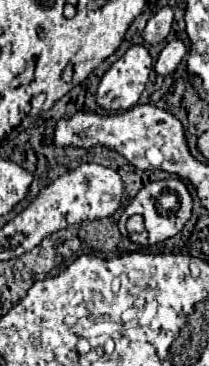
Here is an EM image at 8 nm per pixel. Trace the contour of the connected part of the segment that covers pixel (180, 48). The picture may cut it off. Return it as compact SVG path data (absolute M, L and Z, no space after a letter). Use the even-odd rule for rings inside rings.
M180 40L168 42L166 48L160 52L154 70L156 70L160 76L166 76L166 74L174 72L176 66L180 64L180 60L184 58L184 54L186 54L186 48L184 48L184 44L182 44Z

